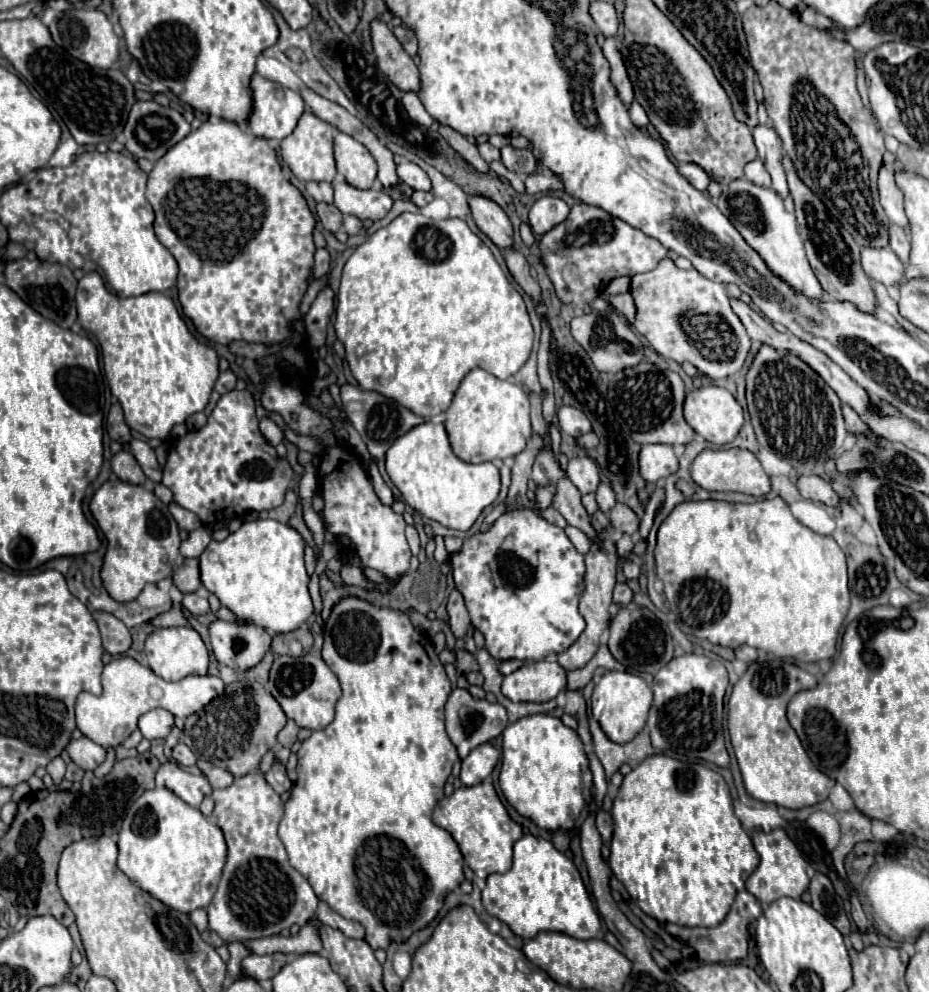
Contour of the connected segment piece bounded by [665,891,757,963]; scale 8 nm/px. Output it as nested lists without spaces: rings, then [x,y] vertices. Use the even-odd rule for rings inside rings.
[[[741,891],[741,893],[737,893],[737,897],[735,897],[735,903],[731,905],[731,911],[729,911],[729,915],[725,917],[725,921],[723,923],[719,923],[717,927],[709,927],[709,929],[701,929],[701,927],[679,927],[679,925],[665,925],[665,929],[673,935],[673,937],[677,937],[677,939],[681,939],[681,941],[685,941],[685,943],[689,943],[695,951],[697,951],[697,957],[701,959],[701,961],[705,961],[705,963],[723,963],[723,961],[741,961],[741,959],[745,959],[747,957],[747,927],[749,927],[749,917],[747,917],[747,907],[749,907],[749,903],[757,903],[757,899],[749,893],[749,891]]]

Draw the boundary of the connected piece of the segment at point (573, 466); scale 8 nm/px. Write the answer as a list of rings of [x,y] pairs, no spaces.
[[[575,457],[567,463],[567,475],[581,493],[593,493],[599,485],[599,471],[593,459]]]

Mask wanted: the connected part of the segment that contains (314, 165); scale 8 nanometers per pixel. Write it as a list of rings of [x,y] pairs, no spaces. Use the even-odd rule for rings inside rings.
[[[303,113],[295,131],[281,141],[281,157],[289,165],[293,175],[303,183],[333,181],[337,175],[333,159],[333,127],[317,119],[313,113]]]

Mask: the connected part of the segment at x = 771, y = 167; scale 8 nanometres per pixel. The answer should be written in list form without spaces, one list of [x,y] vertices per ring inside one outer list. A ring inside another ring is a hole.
[[[759,125],[759,127],[753,129],[753,139],[755,139],[755,147],[757,147],[757,153],[759,153],[759,159],[763,161],[765,169],[771,175],[771,181],[773,181],[771,187],[779,193],[779,197],[785,199],[789,195],[789,189],[787,189],[785,171],[781,167],[783,147],[781,147],[779,135],[773,129],[769,129],[765,125]]]

